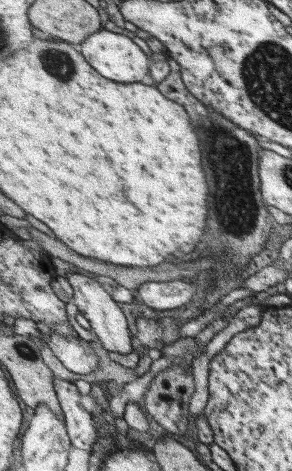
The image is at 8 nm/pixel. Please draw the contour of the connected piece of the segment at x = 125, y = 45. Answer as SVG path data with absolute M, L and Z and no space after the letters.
M101 29L99 32L92 34L78 47L81 49L81 54L85 54L85 59L88 59L89 64L99 74L104 75L105 78L112 79L114 82L142 83L145 78L151 76L149 56L131 40L129 33L115 34L115 32Z

